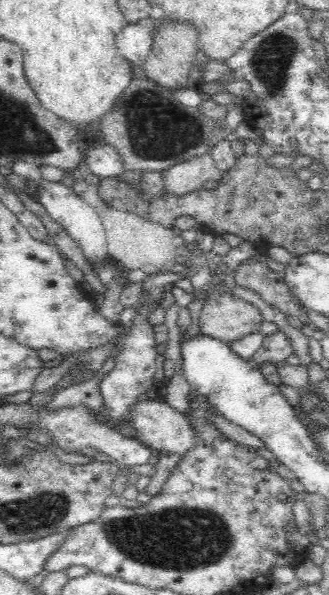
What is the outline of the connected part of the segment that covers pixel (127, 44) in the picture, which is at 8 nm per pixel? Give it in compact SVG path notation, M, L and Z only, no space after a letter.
M144 22L128 23L119 30L115 43L120 54L132 66L141 67L150 54L154 37L151 28Z

